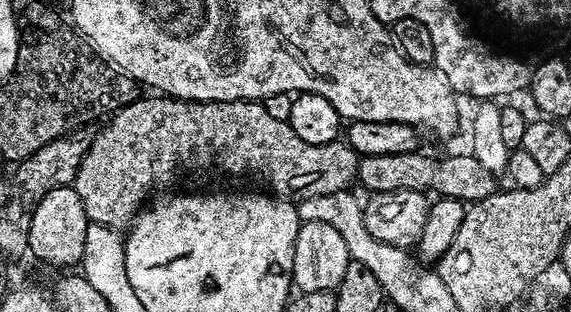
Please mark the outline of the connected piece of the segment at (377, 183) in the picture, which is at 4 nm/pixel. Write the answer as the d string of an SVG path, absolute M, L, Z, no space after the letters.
M422 151L409 154L376 154L361 158L357 171L357 182L370 193L392 191L436 192L441 198L460 199L465 203L484 200L500 189L497 174L482 168L470 153L456 153L446 157L432 157Z

